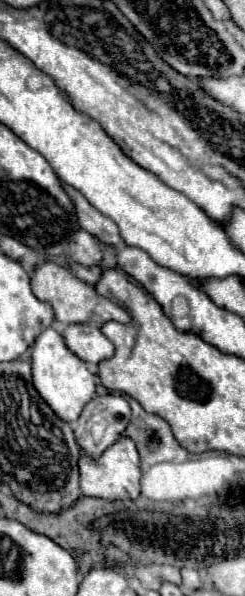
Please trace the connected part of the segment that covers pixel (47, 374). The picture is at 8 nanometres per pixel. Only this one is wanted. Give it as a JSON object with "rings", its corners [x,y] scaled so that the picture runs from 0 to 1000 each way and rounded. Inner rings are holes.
{"rings":[[[200,547],[159,560],[159,567],[135,577],[127,614],[135,614],[135,644],[151,658],[249,705],[306,708],[347,678],[388,668],[388,631],[355,621],[355,611],[273,584],[233,550]]]}

